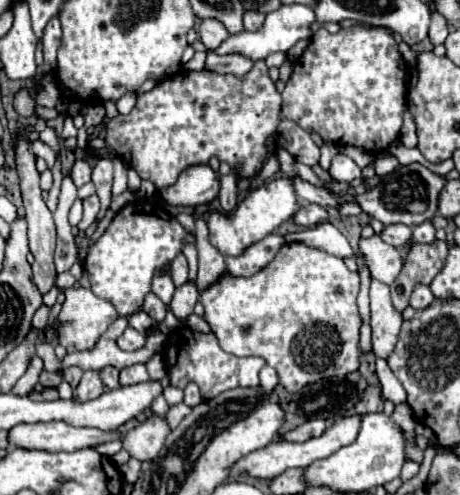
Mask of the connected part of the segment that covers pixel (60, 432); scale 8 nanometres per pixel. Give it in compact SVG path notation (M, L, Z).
M136 418L124 422L122 426L114 428L114 430L100 430L100 428L86 428L86 426L70 426L62 420L58 422L44 422L44 424L18 424L10 430L10 444L16 448L38 448L38 450L48 450L48 452L74 452L74 450L82 450L82 448L92 448L110 440L124 440L124 436L128 434L128 430L132 430L134 426L138 426L140 422Z

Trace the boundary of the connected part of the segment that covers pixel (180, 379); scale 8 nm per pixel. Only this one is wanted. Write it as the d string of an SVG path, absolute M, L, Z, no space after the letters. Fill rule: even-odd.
M178 326L174 332L168 334L166 344L162 346L162 356L166 362L166 372L168 372L170 384L182 390L188 382L194 382L194 384L198 384L204 400L210 400L210 398L218 396L220 392L232 390L236 386L258 386L258 372L266 364L264 358L260 358L260 356L238 358L234 354L228 354L220 348L220 344L212 332L204 334L204 332L188 328L188 326Z

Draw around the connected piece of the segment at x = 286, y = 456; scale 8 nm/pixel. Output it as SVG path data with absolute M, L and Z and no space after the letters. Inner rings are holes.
M354 414L354 416L348 416L348 418L340 418L336 420L322 436L314 438L314 440L306 440L306 442L286 442L286 440L276 440L276 442L270 442L268 446L240 458L232 470L230 470L230 478L242 478L242 476L250 476L250 478L276 478L280 476L284 470L288 468L306 468L310 466L312 462L316 460L322 460L322 458L328 458L330 454L334 454L336 450L352 444L358 436L358 430L360 430L360 420L362 420L362 414Z

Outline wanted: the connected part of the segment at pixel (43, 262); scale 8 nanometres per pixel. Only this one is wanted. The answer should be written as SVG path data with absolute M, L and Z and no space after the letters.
M22 134L16 138L16 162L18 162L18 170L20 170L20 178L22 178L20 186L22 186L22 200L24 200L24 208L26 208L26 220L28 220L28 242L30 242L30 252L34 254L34 264L32 264L34 284L40 290L40 294L46 294L54 286L54 278L56 278L56 268L54 268L56 226L54 226L52 212L48 210L48 206L42 198L40 174L36 170L36 158L30 152L30 142L26 142Z

